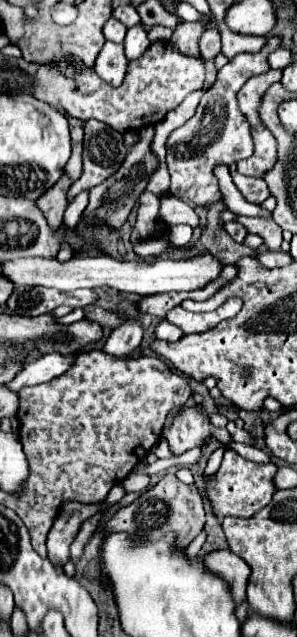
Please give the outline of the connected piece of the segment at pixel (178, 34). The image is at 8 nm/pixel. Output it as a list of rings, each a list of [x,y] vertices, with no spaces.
[[[208,16],[204,20],[198,20],[198,22],[180,22],[172,34],[172,40],[170,40],[174,44],[174,48],[178,52],[182,52],[184,56],[202,58],[198,42],[200,42],[202,32],[206,32],[206,22],[210,22]]]

